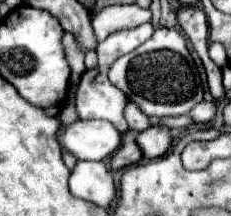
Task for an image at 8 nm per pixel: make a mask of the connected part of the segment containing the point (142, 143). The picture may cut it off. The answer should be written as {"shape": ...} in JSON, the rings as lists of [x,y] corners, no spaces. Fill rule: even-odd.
{"shape":[[[149,126],[145,132],[135,134],[135,140],[143,152],[143,158],[159,158],[163,156],[171,146],[169,128],[165,126]]]}

